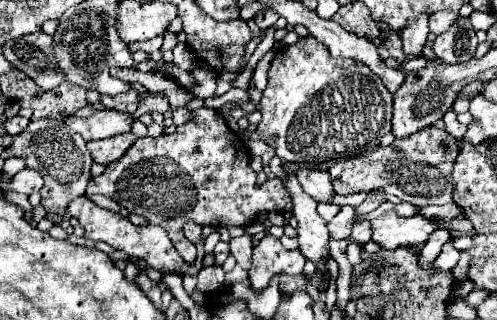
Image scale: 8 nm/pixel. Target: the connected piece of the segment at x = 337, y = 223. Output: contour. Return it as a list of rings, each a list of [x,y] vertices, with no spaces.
[[[345,205],[341,207],[341,211],[327,223],[329,227],[329,233],[335,237],[335,239],[347,239],[351,235],[351,227],[361,221],[361,215],[357,213],[357,207],[353,205]]]

